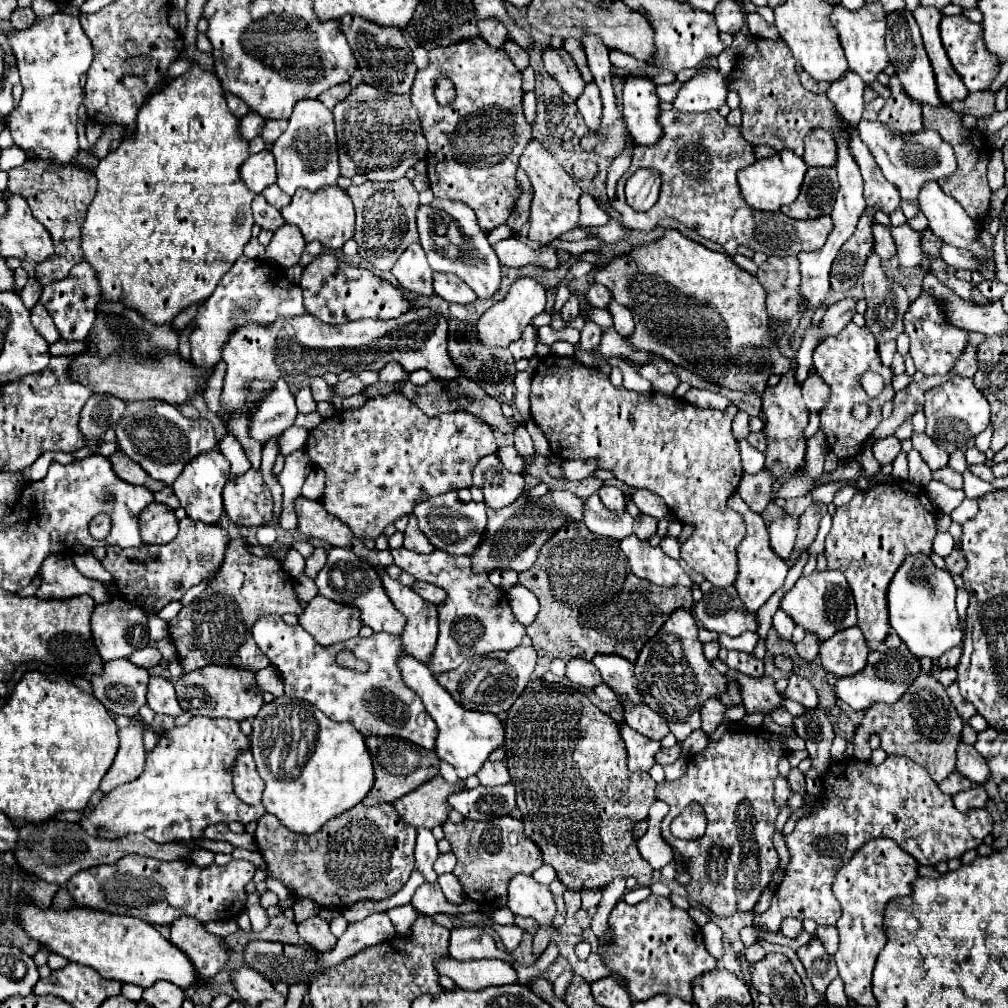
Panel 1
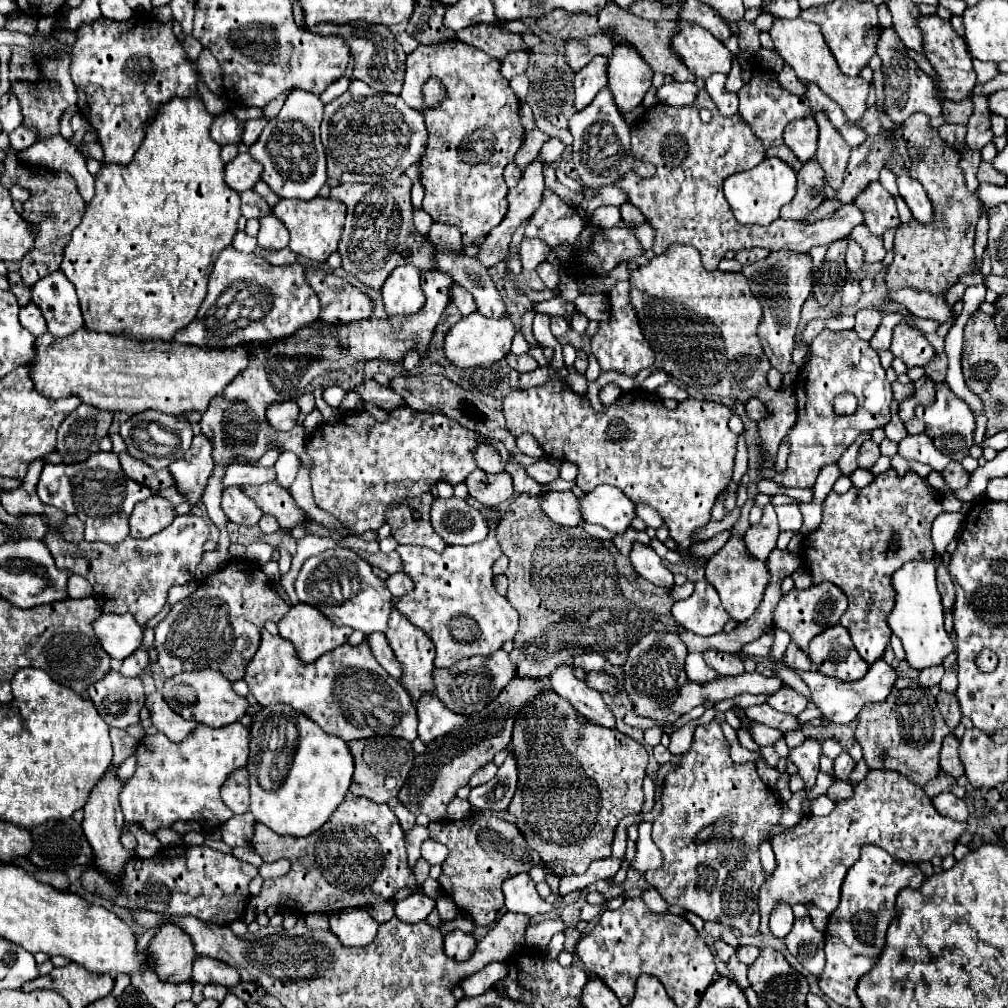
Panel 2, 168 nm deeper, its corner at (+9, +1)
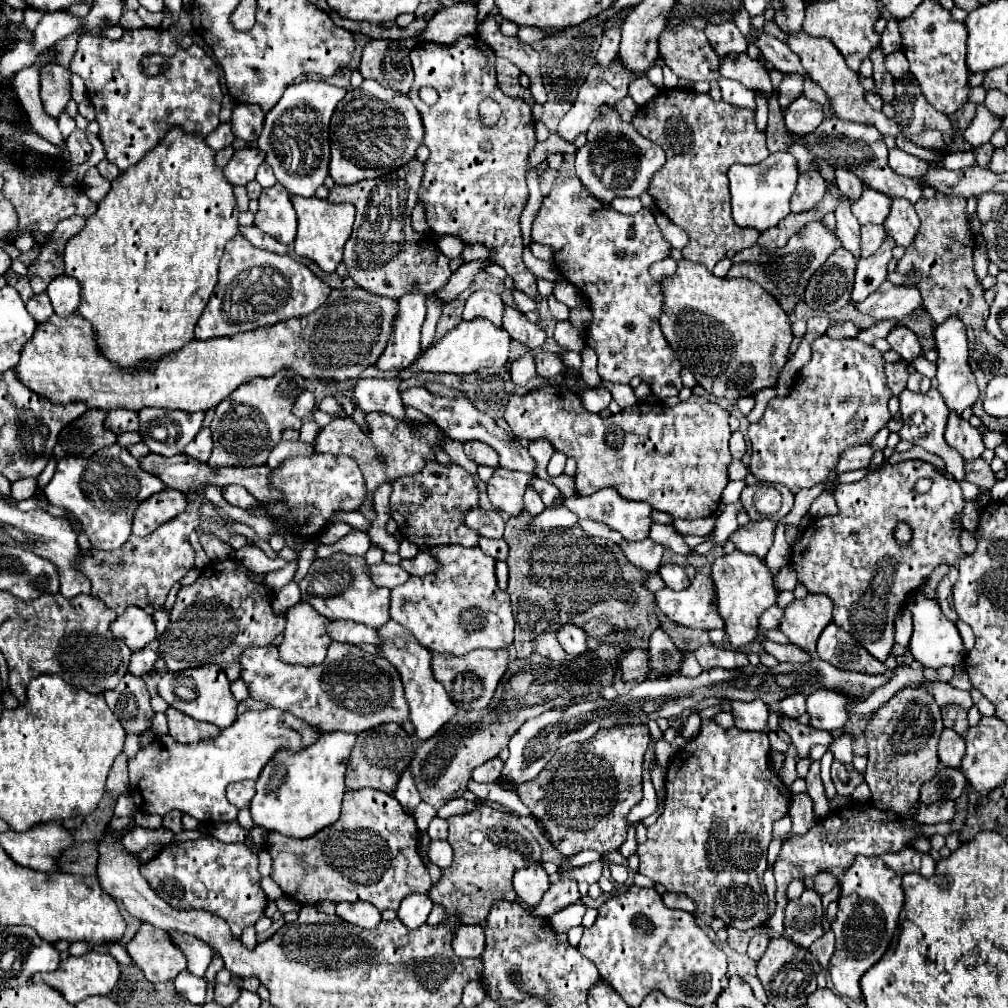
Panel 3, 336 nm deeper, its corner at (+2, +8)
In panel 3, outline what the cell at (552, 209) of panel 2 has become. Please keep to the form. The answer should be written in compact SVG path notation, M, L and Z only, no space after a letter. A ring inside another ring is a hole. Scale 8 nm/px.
M572 178L572 180L562 180L560 184L556 184L552 188L552 192L544 198L544 204L542 204L542 208L540 208L540 212L538 212L536 220L534 220L534 226L532 226L532 240L540 242L540 244L546 244L546 246L552 246L552 250L554 250L554 262L556 262L558 270L562 272L562 276L566 280L570 280L590 300L590 304L592 304L594 320L592 320L592 324L588 328L588 336L586 336L588 340L586 340L586 344L592 346L596 350L596 354L598 354L598 374L600 374L600 378L602 380L610 380L610 382L628 384L634 376L640 376L642 380L646 380L650 384L652 394L658 396L660 400L664 400L668 396L678 396L678 392L682 388L682 382L680 382L680 370L682 370L682 366L680 366L674 350L666 344L666 338L662 336L662 330L660 330L660 324L658 324L658 318L662 314L662 290L660 290L660 282L656 282L648 274L650 264L666 258L668 250L670 250L670 244L666 244L666 240L662 240L662 234L660 234L660 230L658 230L658 226L654 222L654 216L646 208L642 208L638 214L624 216L624 214L616 212L614 208L610 208L608 204L600 204L600 200L594 200L594 196L590 196L590 192L586 192L586 188L582 188L582 182L578 178Z

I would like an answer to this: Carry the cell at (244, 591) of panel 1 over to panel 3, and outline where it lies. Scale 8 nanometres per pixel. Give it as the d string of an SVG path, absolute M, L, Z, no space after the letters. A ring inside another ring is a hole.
M236 558L216 560L200 572L194 584L180 588L170 612L170 624L158 638L158 654L166 660L170 672L218 664L230 680L236 680L240 678L242 652L252 646L268 646L284 632L284 626L286 614L276 614L272 610L272 590L262 582L254 582L250 572Z

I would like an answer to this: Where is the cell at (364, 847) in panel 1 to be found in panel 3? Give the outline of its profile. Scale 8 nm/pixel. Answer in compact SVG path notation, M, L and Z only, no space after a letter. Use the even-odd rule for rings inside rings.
M348 790L344 796L344 806L340 818L330 824L328 828L322 828L322 832L310 836L310 838L290 838L280 832L268 832L266 850L272 856L272 874L270 878L282 888L282 892L300 904L314 906L322 900L330 902L356 902L366 900L374 904L380 910L392 908L396 910L400 906L400 900L414 892L428 892L432 888L428 870L418 854L418 828L414 818L398 804L398 800L392 794L386 794L382 790Z

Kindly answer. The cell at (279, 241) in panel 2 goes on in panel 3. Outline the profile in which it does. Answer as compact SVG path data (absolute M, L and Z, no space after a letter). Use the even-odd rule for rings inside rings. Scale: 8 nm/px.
M280 184L262 190L260 210L254 224L268 236L274 236L282 244L292 244L296 238L296 212L290 202L290 194Z

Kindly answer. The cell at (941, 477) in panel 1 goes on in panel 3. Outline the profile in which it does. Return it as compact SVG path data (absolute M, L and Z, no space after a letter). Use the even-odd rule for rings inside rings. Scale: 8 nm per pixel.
M974 458L974 460L966 460L964 462L964 470L966 470L966 480L990 490L996 484L994 472L990 470L990 464L984 458Z

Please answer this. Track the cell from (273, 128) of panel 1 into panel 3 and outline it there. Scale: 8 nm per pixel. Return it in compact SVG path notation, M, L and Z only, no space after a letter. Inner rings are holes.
M236 104L232 110L232 130L236 138L256 142L258 132L262 132L264 112L258 104Z

